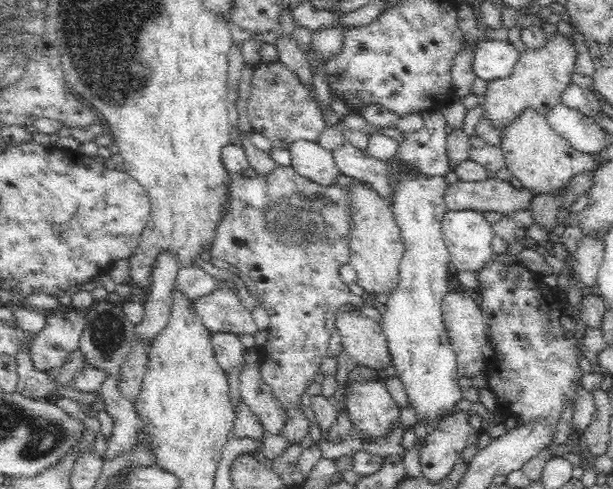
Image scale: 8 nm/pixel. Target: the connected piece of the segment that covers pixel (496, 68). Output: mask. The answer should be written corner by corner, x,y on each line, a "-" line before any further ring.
502,39
477,40
477,49
473,60
474,73
487,82
507,78
521,57
521,52

